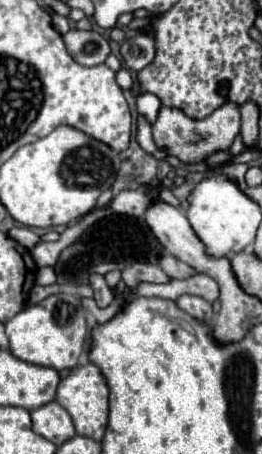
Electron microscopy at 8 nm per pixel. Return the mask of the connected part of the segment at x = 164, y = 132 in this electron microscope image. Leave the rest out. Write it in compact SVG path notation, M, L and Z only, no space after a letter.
M231 102L217 108L205 120L193 120L181 114L181 110L177 108L163 106L157 122L153 124L153 142L159 150L179 158L183 164L201 164L201 162L207 162L207 158L215 152L227 152L239 134L239 126L241 126L239 106L233 106Z

